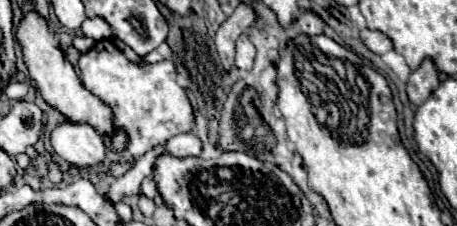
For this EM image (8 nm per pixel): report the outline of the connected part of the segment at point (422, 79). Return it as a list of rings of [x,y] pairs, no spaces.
[[[425,59],[417,69],[411,71],[407,81],[407,95],[415,105],[421,105],[431,91],[435,91],[439,85],[439,71],[433,63],[433,59]]]

